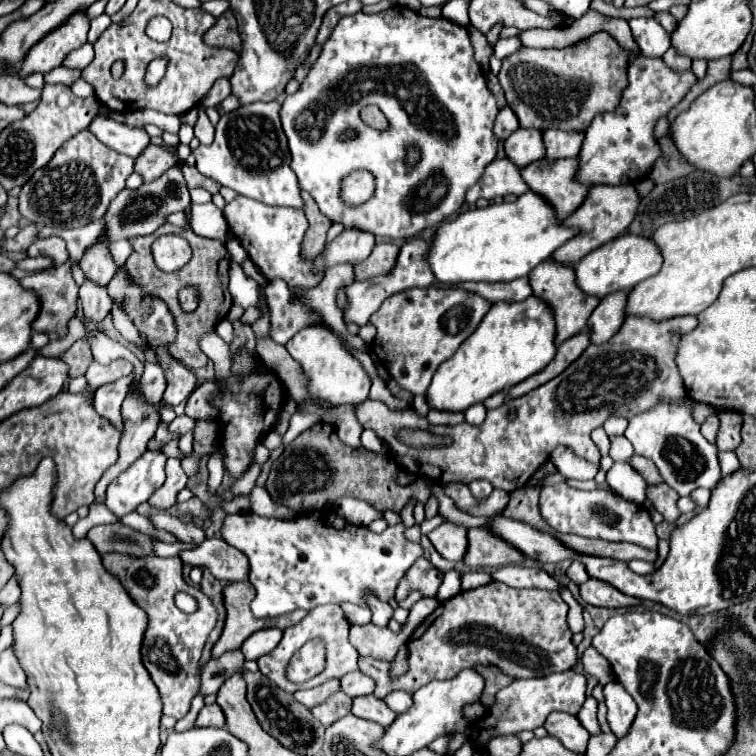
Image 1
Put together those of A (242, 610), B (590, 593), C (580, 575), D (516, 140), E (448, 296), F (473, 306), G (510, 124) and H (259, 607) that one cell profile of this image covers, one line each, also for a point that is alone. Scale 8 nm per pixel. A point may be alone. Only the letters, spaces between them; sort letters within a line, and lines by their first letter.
A
B
C
D
E F
G
H

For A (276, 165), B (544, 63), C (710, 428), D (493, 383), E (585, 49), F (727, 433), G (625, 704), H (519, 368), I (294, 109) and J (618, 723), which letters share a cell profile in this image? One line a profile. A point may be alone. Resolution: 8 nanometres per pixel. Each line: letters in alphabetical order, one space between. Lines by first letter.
A
B E
C
D H
F
G J
I

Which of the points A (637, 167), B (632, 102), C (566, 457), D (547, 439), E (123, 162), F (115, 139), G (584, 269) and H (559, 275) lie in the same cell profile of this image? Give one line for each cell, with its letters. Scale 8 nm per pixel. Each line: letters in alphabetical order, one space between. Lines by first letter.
A B
C
D
E
F
G
H

